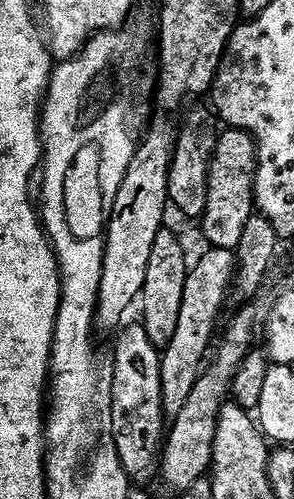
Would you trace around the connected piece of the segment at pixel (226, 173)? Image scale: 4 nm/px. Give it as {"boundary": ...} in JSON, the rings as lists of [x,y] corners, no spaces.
{"boundary":[[[224,128],[220,132],[207,172],[205,211],[201,218],[208,246],[235,251],[246,220],[253,213],[255,192],[255,141],[243,129]]]}

